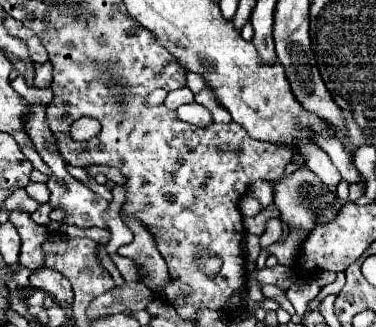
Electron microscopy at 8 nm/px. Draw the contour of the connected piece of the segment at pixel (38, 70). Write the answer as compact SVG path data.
M43 63L43 65L33 65L35 69L35 79L33 79L33 87L49 87L53 79L52 66L49 63Z

